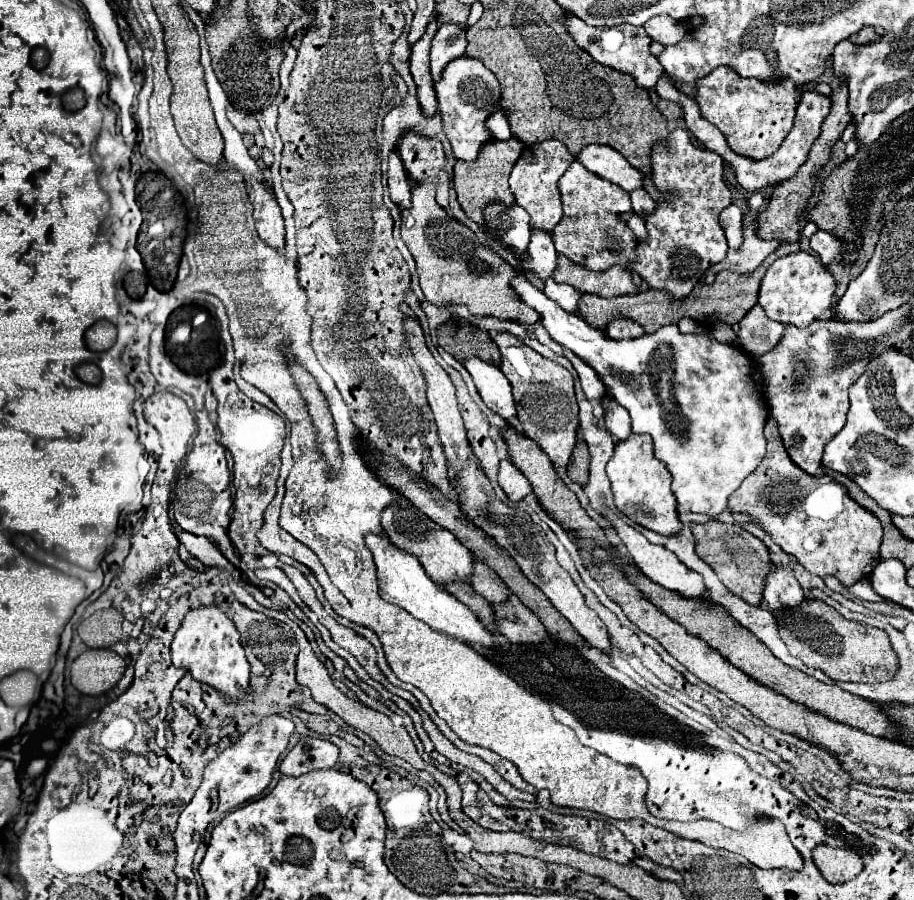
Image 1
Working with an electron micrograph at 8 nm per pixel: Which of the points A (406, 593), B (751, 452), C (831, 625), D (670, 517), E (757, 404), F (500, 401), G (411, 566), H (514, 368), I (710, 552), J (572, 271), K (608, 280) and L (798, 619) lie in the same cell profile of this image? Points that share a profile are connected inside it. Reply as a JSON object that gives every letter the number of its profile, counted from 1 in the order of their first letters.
{"A":1,"B":2,"C":3,"D":4,"E":2,"F":5,"G":1,"H":6,"I":7,"J":8,"K":8,"L":3}

